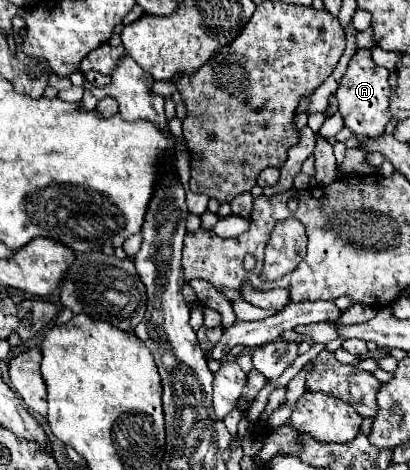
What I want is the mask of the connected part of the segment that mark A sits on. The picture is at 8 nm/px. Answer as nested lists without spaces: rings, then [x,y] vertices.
[[[357,49],[337,89],[339,113],[343,115],[347,129],[351,129],[357,135],[367,135],[367,137],[377,137],[379,133],[385,131],[385,125],[391,119],[391,113],[389,113],[391,89],[389,89],[387,77],[389,77],[389,71],[373,63],[369,49]]]

